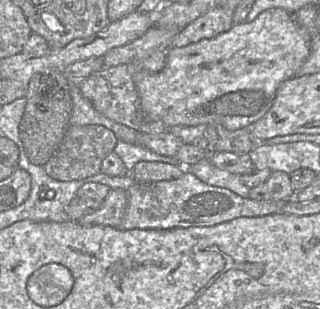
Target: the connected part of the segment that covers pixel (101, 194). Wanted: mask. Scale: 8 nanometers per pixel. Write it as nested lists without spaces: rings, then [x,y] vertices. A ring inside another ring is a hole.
[[[85,182],[75,193],[71,202],[66,206],[66,214],[72,221],[79,221],[87,214],[98,210],[111,189],[101,183]]]

